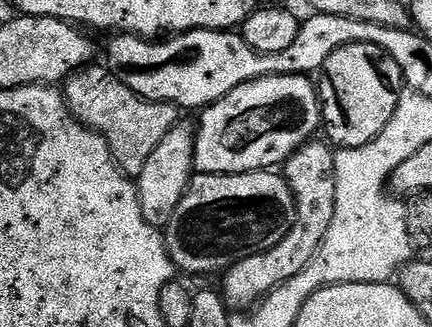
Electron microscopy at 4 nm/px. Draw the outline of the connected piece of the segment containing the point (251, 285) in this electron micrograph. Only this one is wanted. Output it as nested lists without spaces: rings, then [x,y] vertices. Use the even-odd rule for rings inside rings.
[[[308,142],[283,163],[285,183],[291,188],[297,205],[291,232],[287,232],[287,236],[283,236],[283,240],[275,244],[275,248],[259,252],[255,256],[247,256],[224,271],[219,290],[230,311],[248,311],[256,306],[275,288],[287,284],[291,276],[299,276],[299,272],[303,272],[303,268],[311,264],[315,252],[319,252],[319,244],[323,244],[323,236],[327,236],[327,228],[331,228],[331,219],[335,216],[335,150],[332,145],[322,142]]]

